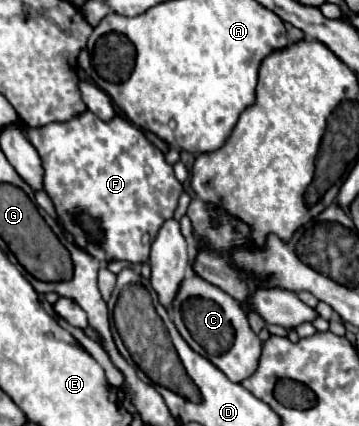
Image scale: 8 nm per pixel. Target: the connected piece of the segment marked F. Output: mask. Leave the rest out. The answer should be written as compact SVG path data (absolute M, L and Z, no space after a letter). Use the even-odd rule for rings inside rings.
M85 111L67 123L49 123L45 127L27 131L31 145L37 151L41 147L41 161L45 169L45 191L55 203L57 222L62 229L67 229L73 236L74 243L81 249L88 248L87 235L83 229L79 229L79 225L73 223L73 217L79 213L89 213L89 217L95 219L95 223L103 233L103 245L99 245L101 261L119 259L131 263L145 263L149 259L151 241L155 239L159 227L169 217L173 217L173 211L177 209L177 199L183 191L175 173L173 171L167 173L167 169L173 169L173 165L167 163L165 155L131 121L123 117L101 121L91 111Z

